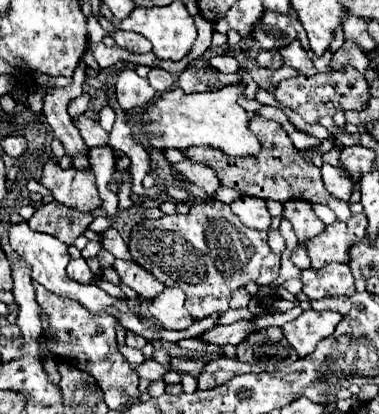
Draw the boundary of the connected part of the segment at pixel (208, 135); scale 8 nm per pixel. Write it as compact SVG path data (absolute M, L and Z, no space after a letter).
M244 82L228 84L214 92L186 94L180 88L164 92L154 104L150 104L142 116L146 122L146 136L152 146L158 148L190 148L212 146L230 156L256 156L262 146L250 130L248 112L238 106L238 98L244 94Z

